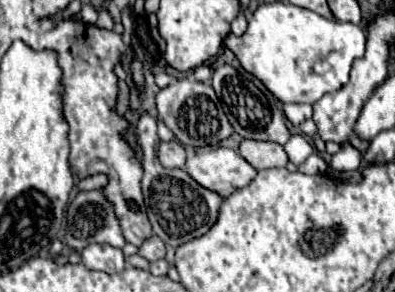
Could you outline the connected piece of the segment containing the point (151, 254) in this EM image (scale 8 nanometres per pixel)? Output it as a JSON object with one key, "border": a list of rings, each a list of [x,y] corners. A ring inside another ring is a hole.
{"border":[[[150,236],[146,242],[142,242],[142,246],[138,248],[138,254],[140,254],[142,258],[154,262],[154,260],[164,258],[166,248],[164,248],[164,242],[162,242],[158,236]]]}

